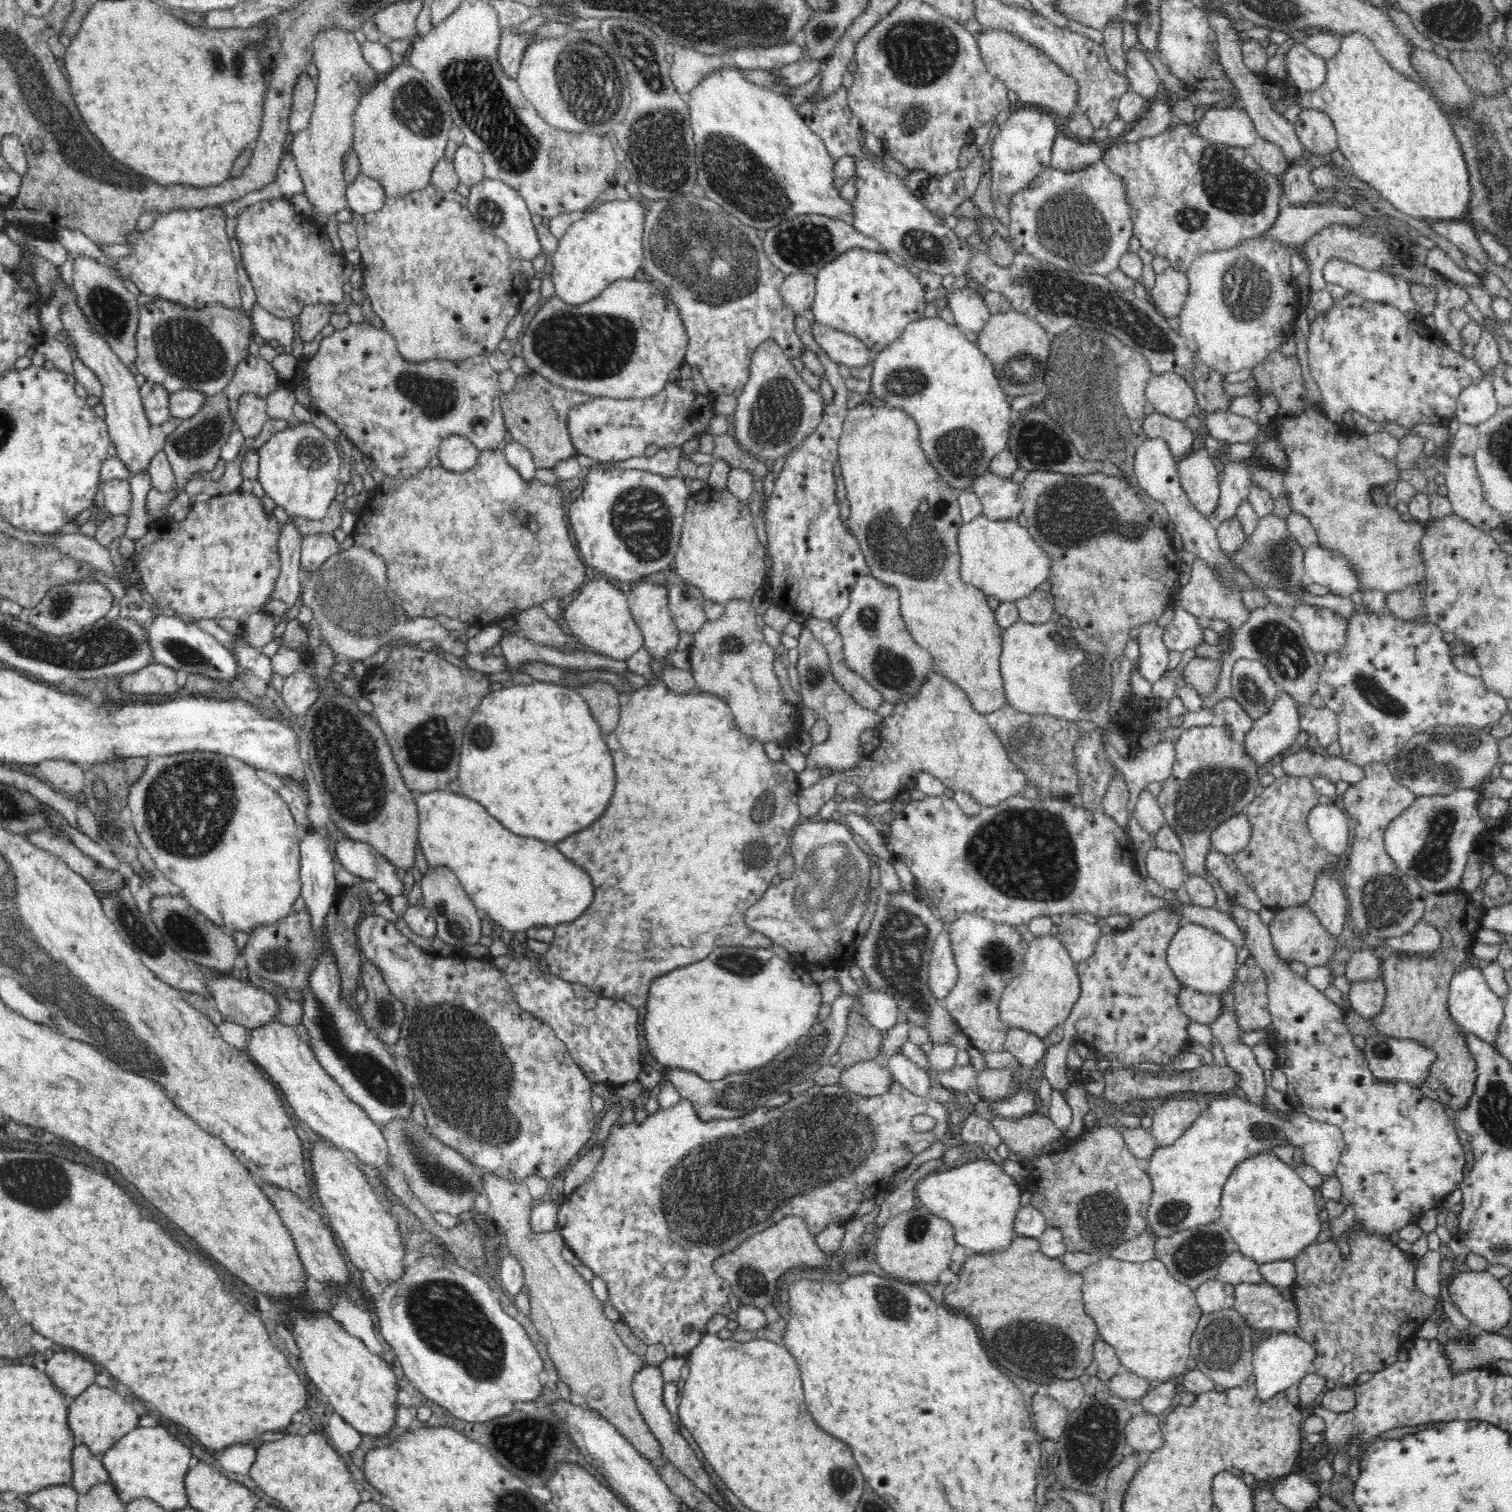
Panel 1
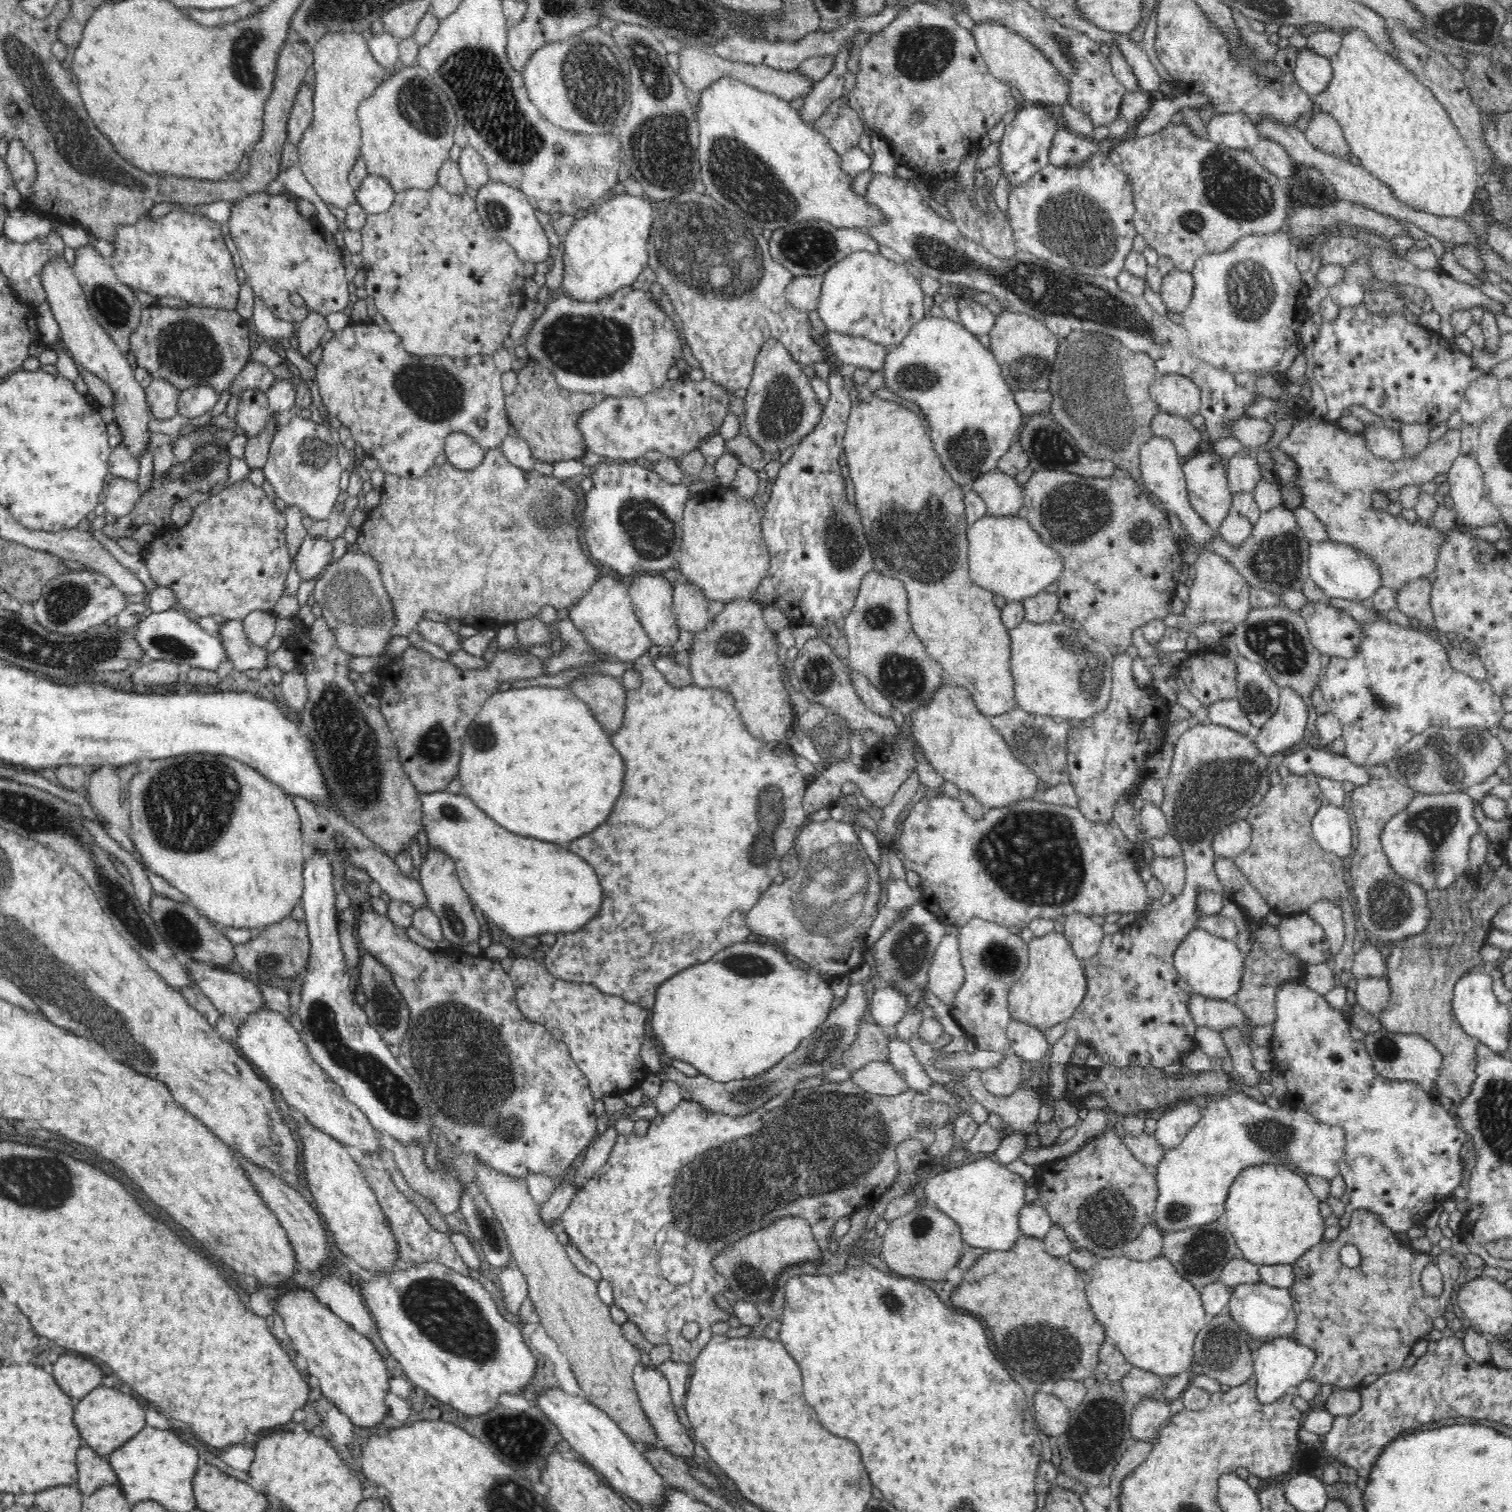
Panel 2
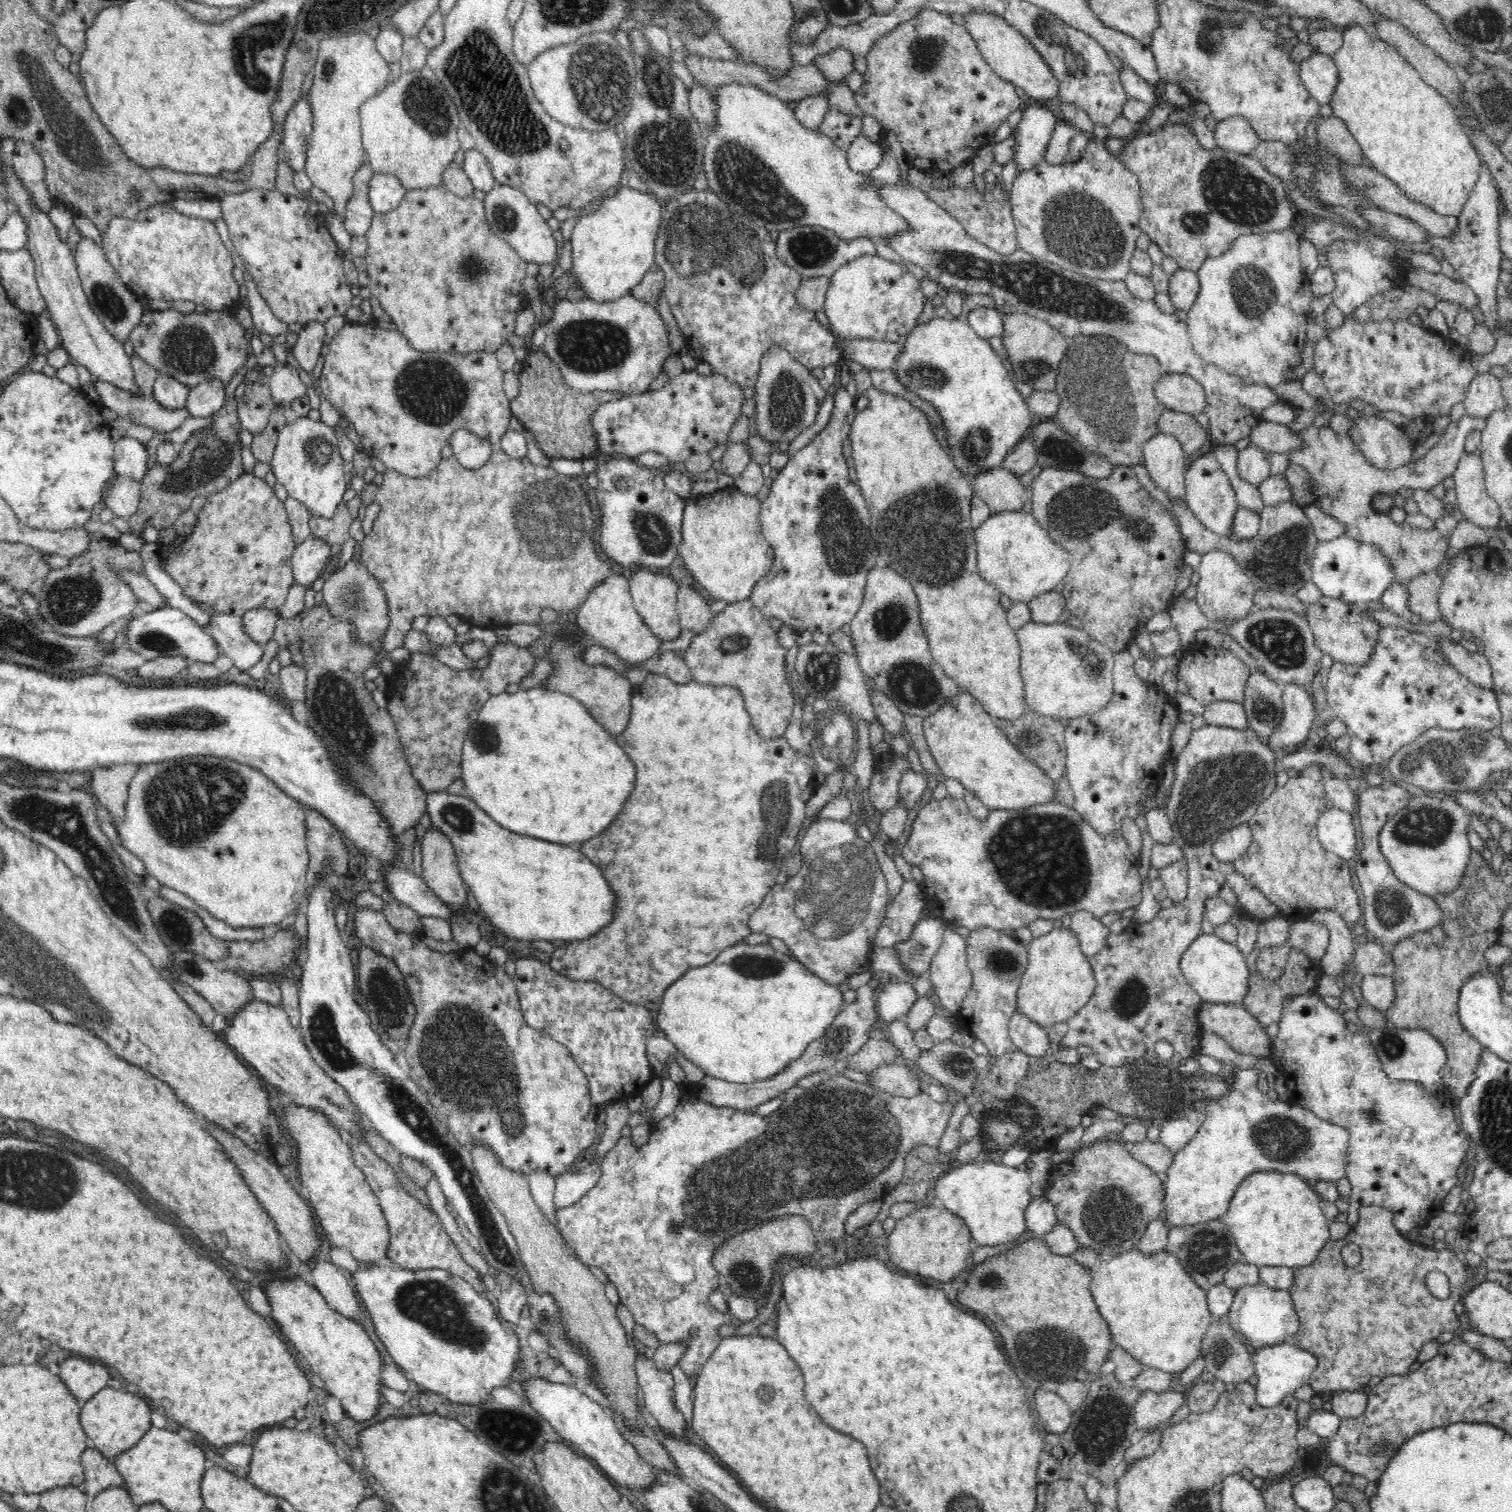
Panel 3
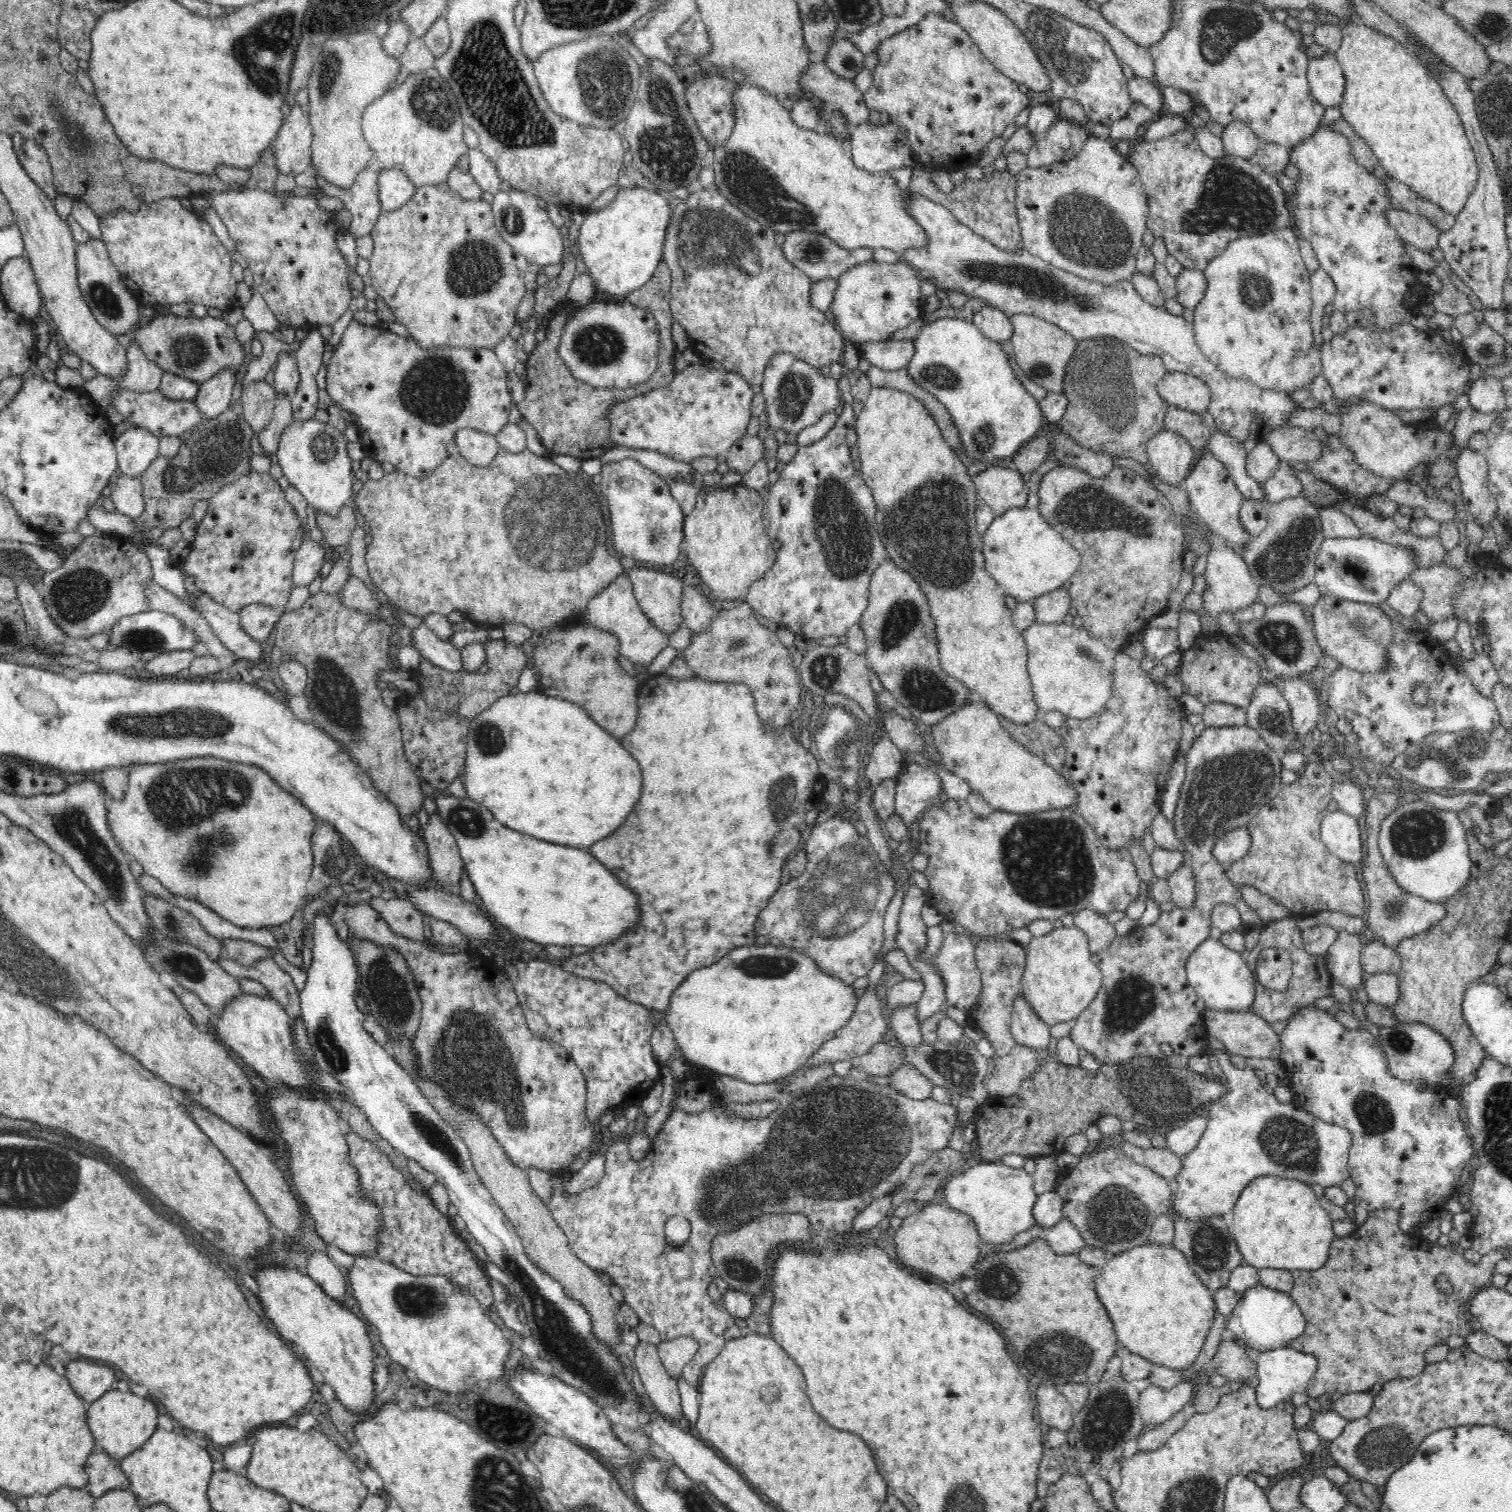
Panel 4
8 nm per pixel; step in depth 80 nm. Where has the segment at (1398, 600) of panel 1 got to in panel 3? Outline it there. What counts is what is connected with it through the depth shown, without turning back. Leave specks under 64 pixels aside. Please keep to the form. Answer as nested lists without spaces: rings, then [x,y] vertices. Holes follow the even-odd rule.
[[[1433,571],[1412,577],[1406,583],[1409,614],[1419,614],[1420,620],[1426,622],[1442,619],[1442,615],[1440,615],[1442,611],[1438,605],[1442,580],[1444,577]]]

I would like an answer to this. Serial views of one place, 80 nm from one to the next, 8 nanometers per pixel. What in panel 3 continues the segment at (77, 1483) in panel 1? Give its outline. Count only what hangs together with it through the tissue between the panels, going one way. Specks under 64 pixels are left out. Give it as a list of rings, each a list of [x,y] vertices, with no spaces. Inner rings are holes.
[[[88,1446],[81,1457],[84,1467],[83,1491],[89,1497],[100,1494],[108,1487],[123,1487],[124,1477],[118,1472],[113,1460],[104,1457],[96,1448]]]

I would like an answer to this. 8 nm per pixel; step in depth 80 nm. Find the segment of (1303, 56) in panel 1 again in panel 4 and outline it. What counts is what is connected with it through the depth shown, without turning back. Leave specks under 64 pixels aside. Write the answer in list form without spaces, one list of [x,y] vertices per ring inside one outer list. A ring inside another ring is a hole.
[[[1333,54],[1312,57],[1308,62],[1308,83],[1312,96],[1325,107],[1342,104],[1346,80]]]

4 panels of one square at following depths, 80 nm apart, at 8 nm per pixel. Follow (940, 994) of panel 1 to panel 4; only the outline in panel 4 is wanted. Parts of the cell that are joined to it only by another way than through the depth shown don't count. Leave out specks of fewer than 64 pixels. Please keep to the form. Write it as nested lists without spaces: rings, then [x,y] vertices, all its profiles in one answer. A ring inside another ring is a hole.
[[[946,934],[944,943],[939,948],[934,962],[941,973],[941,978],[946,985],[946,1003],[944,1012],[952,1020],[963,1026],[969,1025],[968,1012],[976,1004],[982,988],[981,973],[977,968],[975,944],[972,940],[962,934]]]

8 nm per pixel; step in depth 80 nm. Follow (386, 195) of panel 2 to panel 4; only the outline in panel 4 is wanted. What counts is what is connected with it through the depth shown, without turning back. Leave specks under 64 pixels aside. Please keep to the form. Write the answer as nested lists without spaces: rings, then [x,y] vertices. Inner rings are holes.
[[[402,169],[380,170],[378,176],[378,201],[382,213],[395,211],[404,206],[417,186]]]

